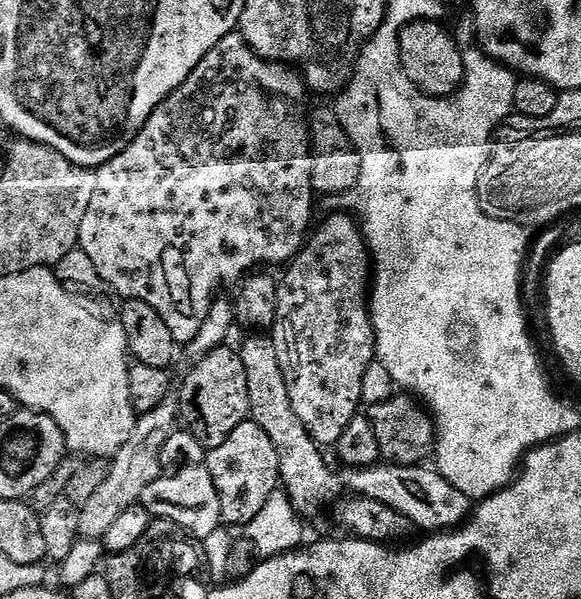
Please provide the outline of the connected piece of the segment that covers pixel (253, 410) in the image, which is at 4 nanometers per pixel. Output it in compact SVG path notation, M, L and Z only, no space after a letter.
M256 334L238 350L238 357L246 378L246 392L249 419L267 434L279 458L279 483L285 488L293 507L301 517L308 519L316 515L324 506L330 487L338 478L330 472L324 462L321 449L312 441L301 422L289 406L289 394L277 360L277 350L269 337Z

